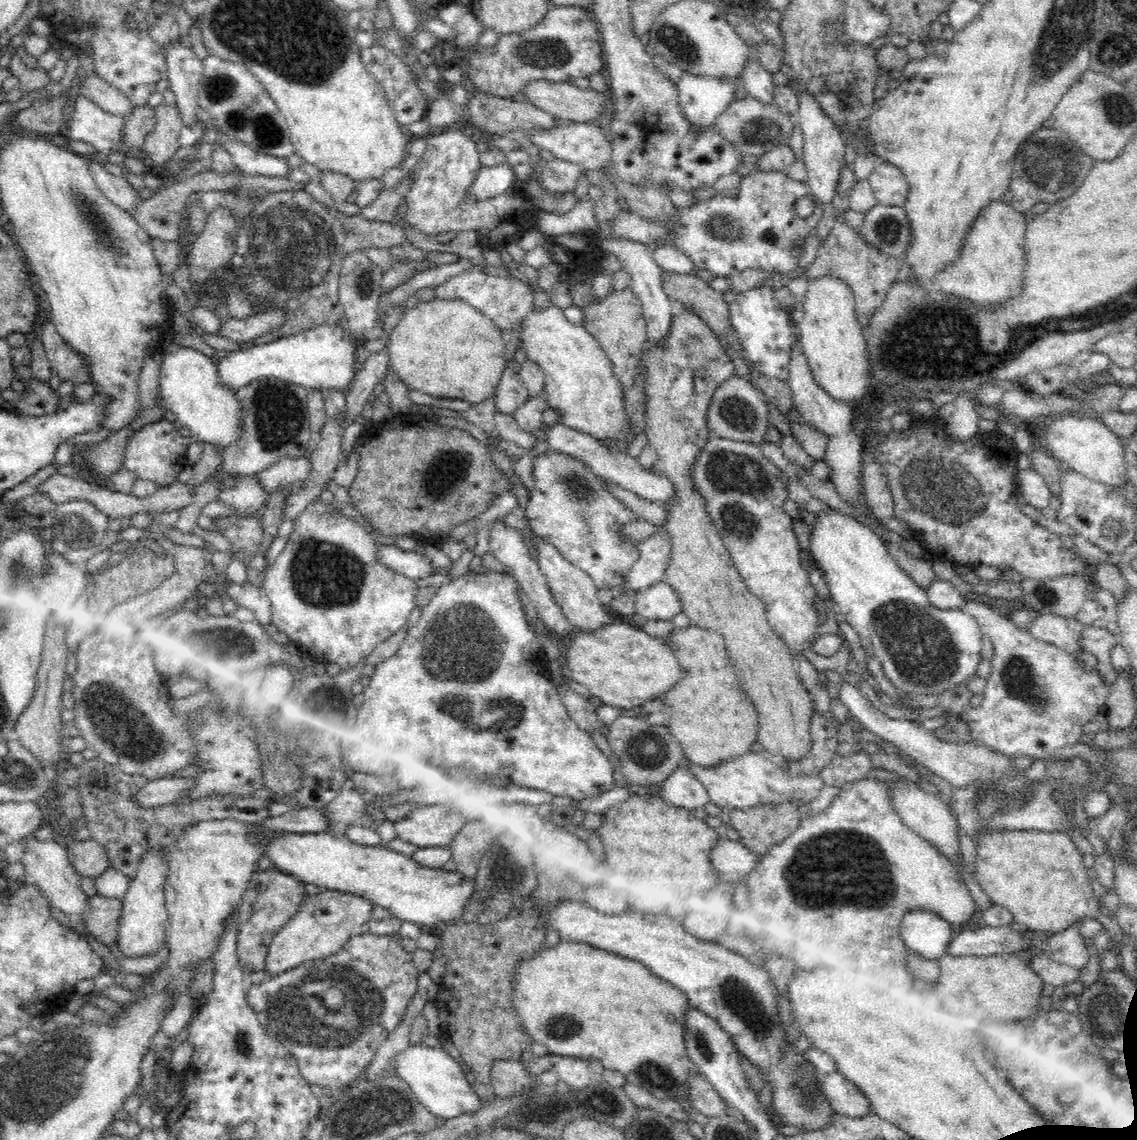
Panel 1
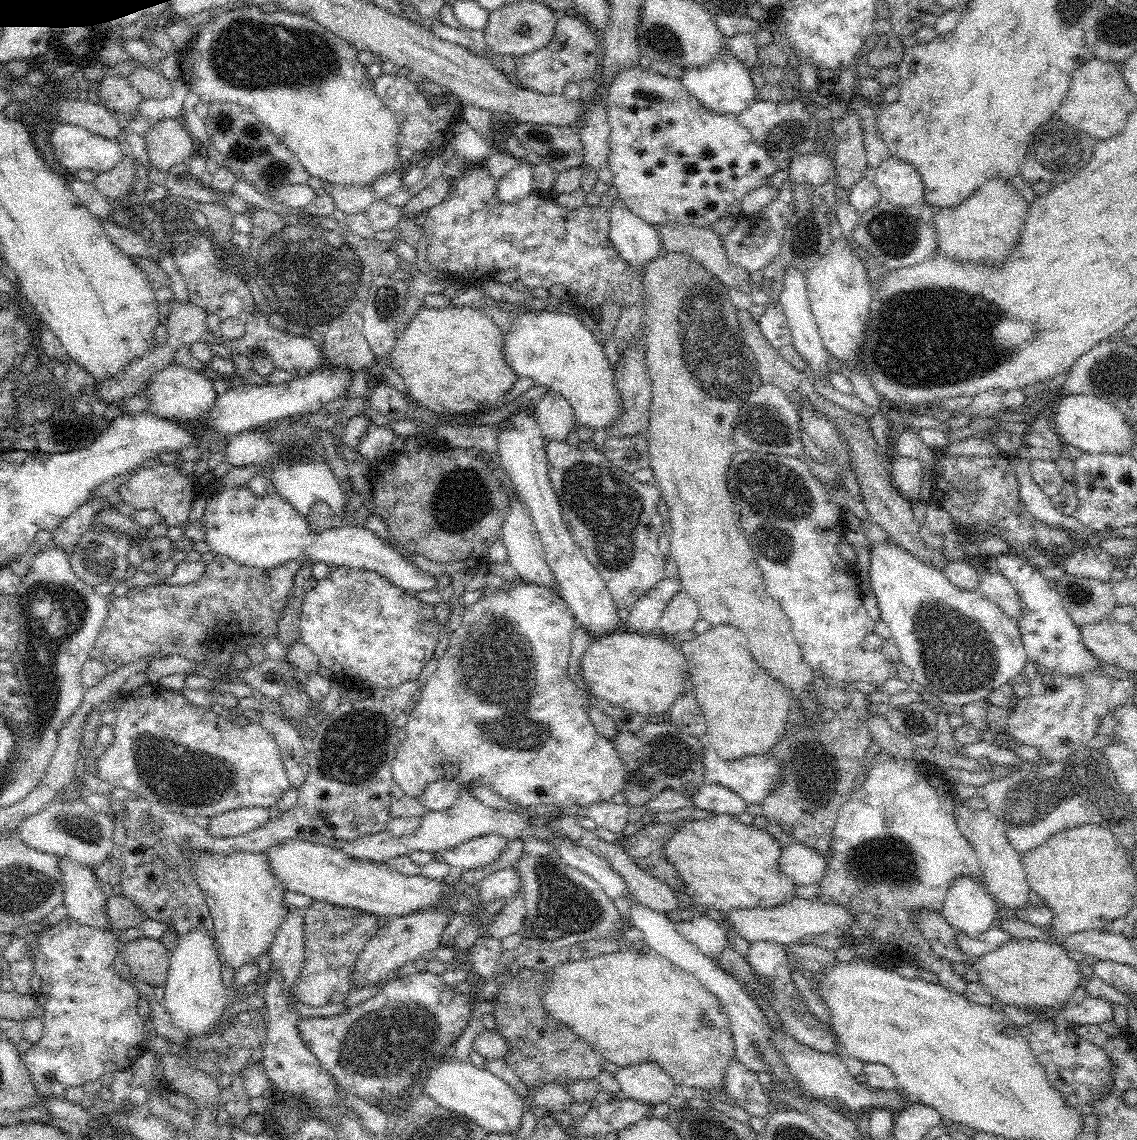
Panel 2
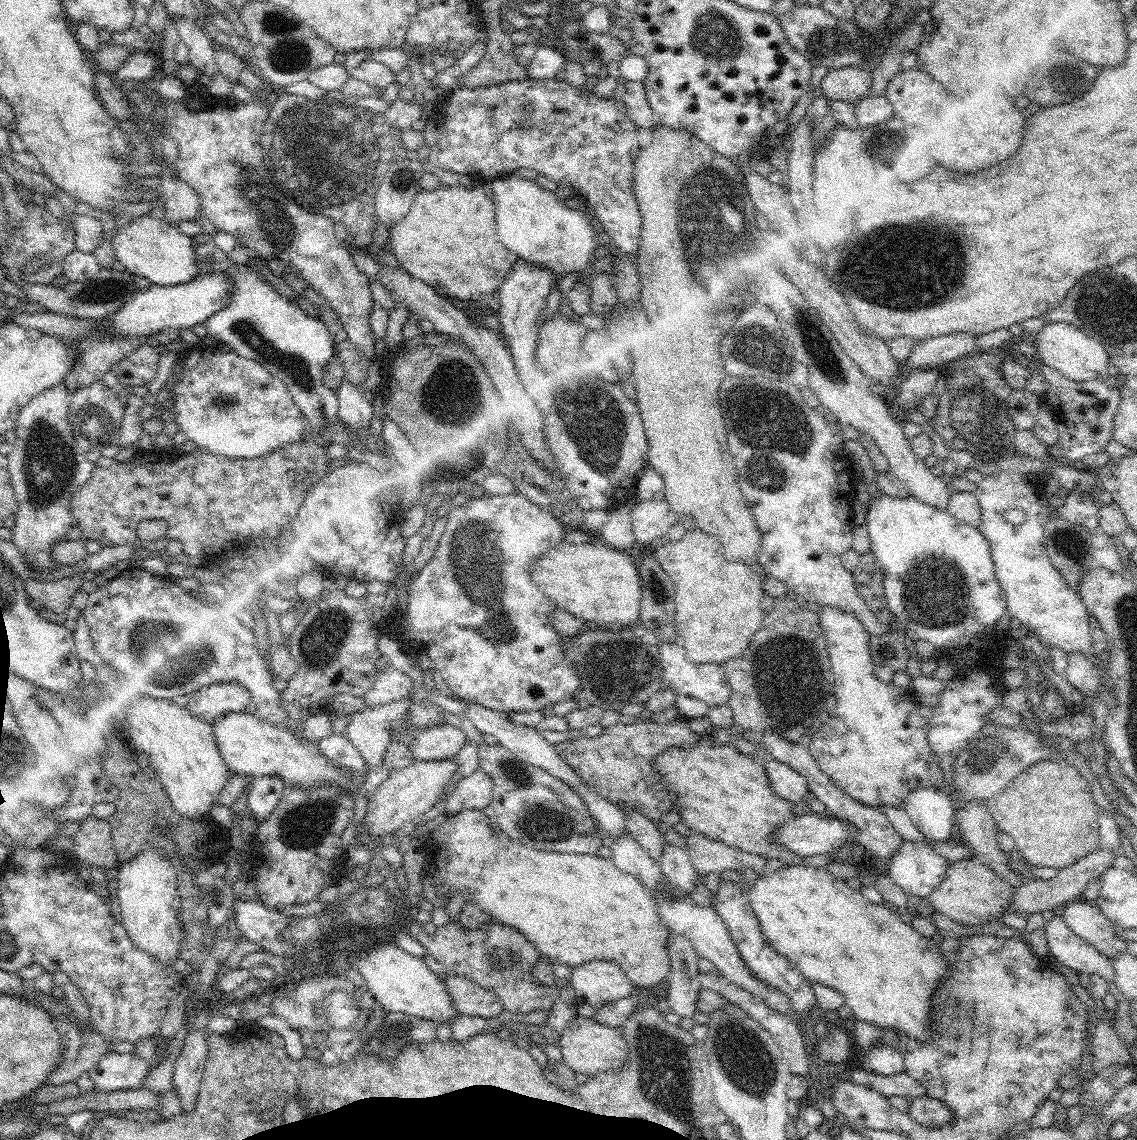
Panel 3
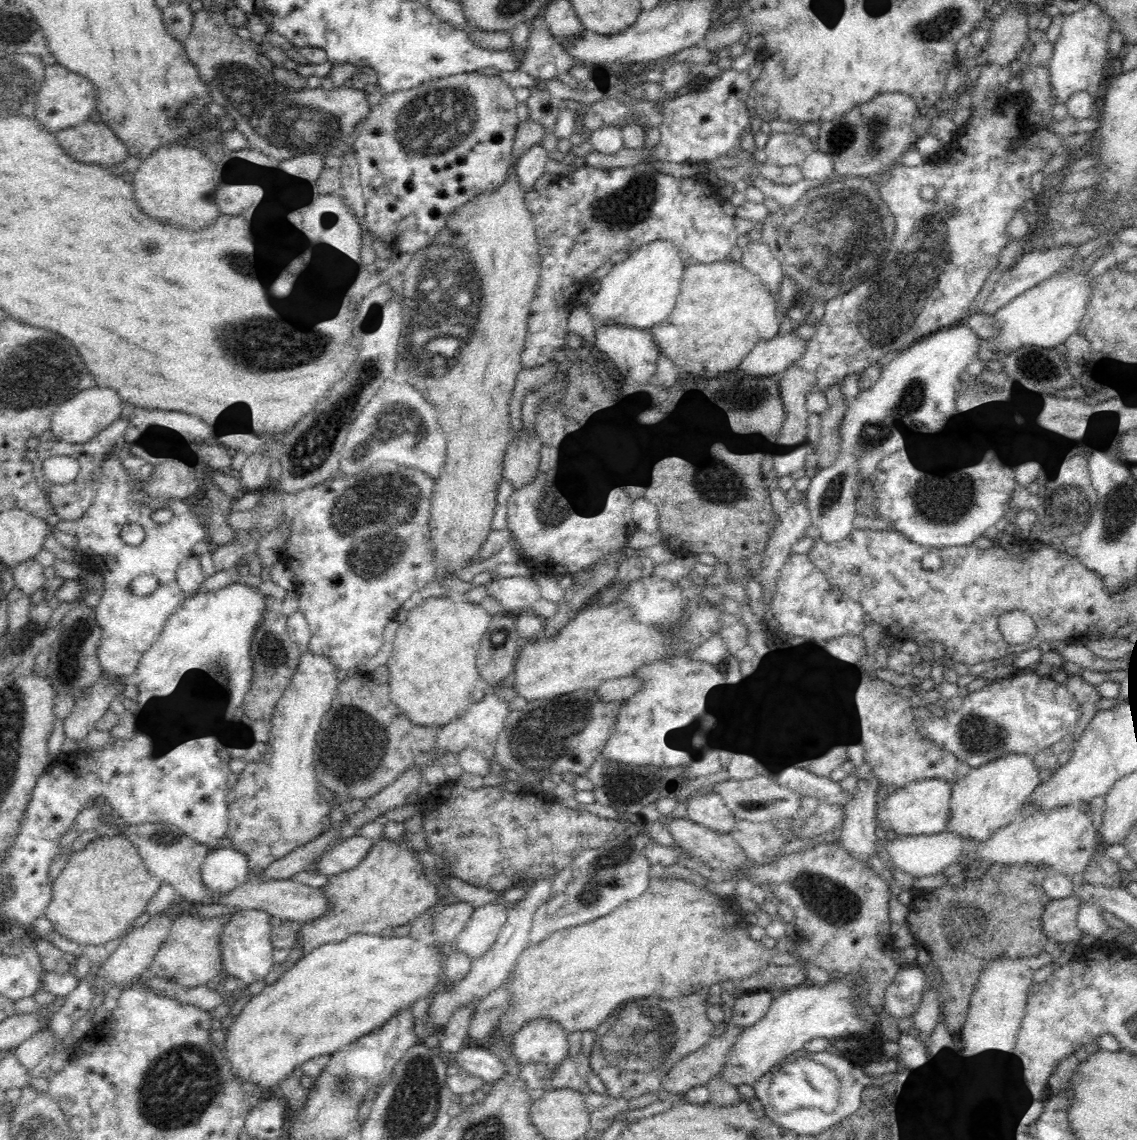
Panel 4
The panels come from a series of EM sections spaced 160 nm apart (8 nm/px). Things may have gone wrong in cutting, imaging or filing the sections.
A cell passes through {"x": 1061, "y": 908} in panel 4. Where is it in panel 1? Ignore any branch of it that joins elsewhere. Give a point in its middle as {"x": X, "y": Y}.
{"x": 102, "y": 918}

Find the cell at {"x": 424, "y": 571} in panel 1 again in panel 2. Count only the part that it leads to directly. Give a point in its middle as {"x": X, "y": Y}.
{"x": 265, "y": 531}

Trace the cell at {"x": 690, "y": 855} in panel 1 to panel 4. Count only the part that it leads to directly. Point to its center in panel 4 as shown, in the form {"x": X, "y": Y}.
{"x": 387, "y": 889}

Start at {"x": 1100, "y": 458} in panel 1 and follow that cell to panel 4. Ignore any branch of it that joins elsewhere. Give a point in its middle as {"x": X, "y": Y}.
{"x": 80, "y": 418}

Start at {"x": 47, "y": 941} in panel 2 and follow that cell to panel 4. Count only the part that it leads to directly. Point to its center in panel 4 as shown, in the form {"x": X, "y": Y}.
{"x": 1081, "y": 1000}

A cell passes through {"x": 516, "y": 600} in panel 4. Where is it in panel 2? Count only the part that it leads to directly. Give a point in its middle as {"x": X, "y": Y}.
{"x": 677, "y": 617}

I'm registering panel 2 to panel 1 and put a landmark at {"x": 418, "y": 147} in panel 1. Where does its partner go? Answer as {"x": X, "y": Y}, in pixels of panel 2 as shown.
{"x": 423, "y": 170}

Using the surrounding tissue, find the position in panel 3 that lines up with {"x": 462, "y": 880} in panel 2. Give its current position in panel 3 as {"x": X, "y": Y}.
{"x": 426, "y": 779}

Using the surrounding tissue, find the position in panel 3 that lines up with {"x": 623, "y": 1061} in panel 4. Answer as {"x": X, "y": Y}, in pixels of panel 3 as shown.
{"x": 523, "y": 986}

